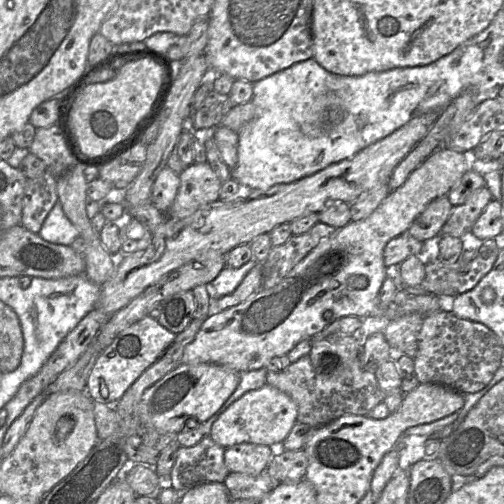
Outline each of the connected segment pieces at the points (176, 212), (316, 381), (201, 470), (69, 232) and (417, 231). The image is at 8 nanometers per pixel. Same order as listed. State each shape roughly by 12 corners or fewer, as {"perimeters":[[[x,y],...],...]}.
{"perimeters":[[[193,163],[167,217],[182,219],[219,199],[221,180]],[[310,355],[267,384],[298,406],[297,422],[319,427],[367,415],[384,401],[359,358],[340,376],[316,373]],[[210,436],[181,446],[169,475],[185,492],[224,483],[225,450]],[[59,199],[37,234],[71,245],[80,236]],[[434,199],[408,234],[422,242],[438,236],[453,207]]]}

